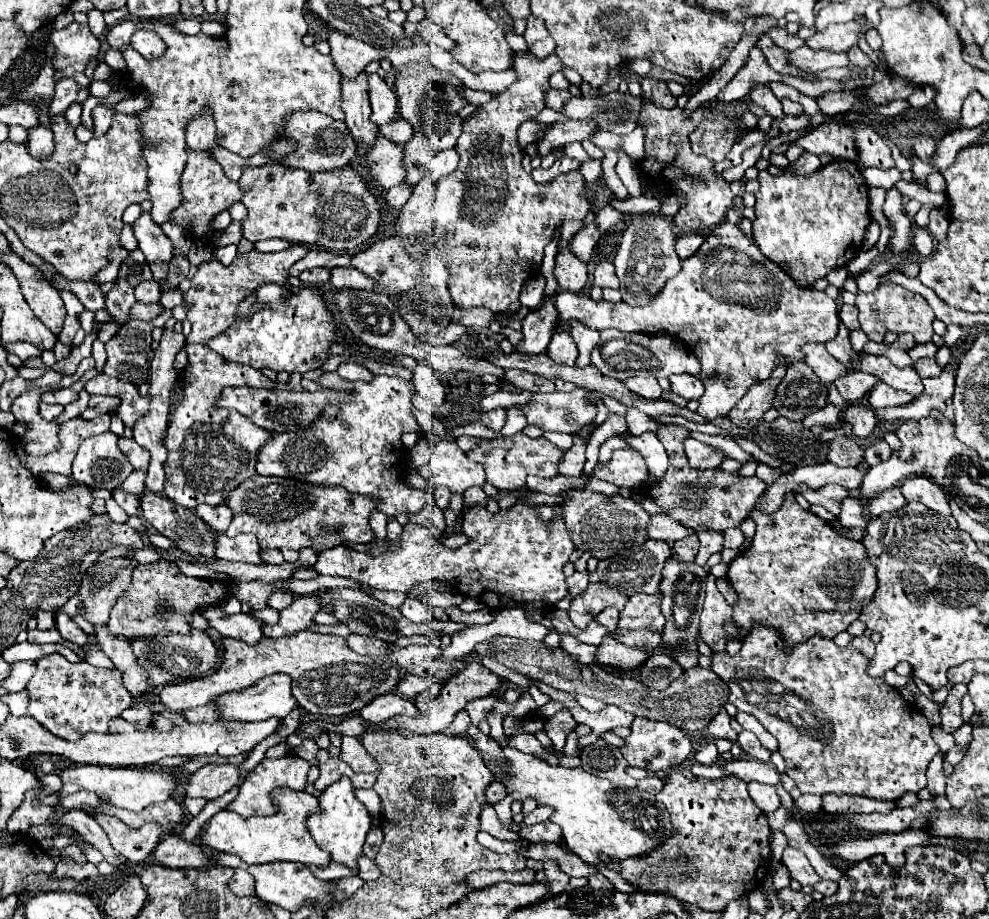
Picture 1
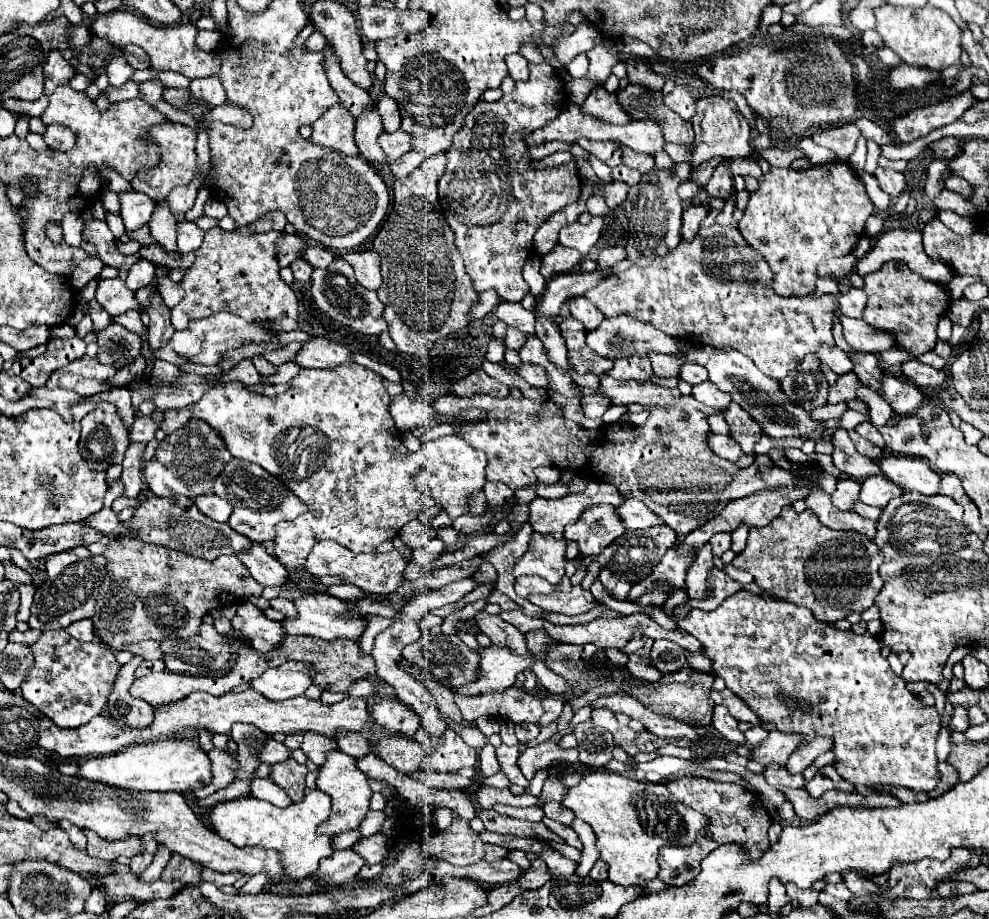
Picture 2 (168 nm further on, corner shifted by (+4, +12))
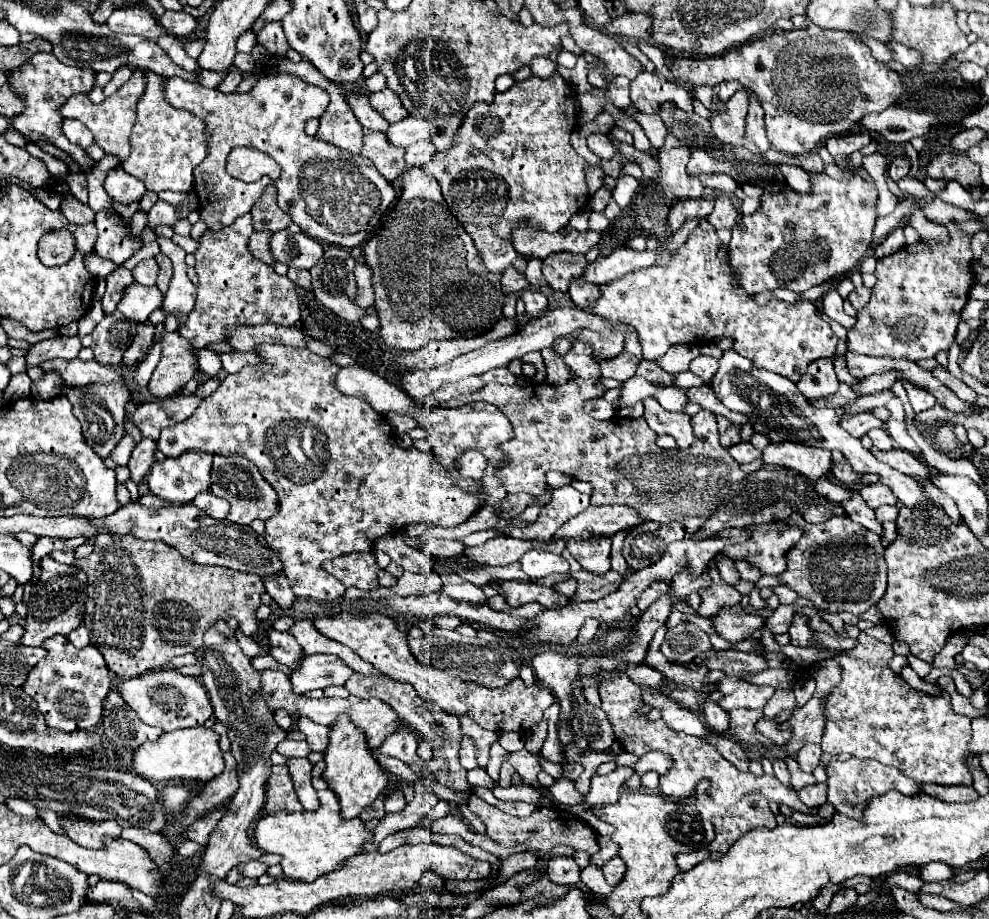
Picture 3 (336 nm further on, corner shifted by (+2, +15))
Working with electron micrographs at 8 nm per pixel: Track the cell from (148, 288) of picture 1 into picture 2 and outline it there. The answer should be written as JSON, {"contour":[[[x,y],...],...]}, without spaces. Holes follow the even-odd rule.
{"contour":[[[140,259],[138,263],[132,265],[132,269],[130,269],[128,277],[126,277],[126,285],[128,285],[132,291],[136,291],[136,289],[148,285],[148,283],[152,281],[152,277],[154,277],[154,265],[152,265],[150,261]]]}

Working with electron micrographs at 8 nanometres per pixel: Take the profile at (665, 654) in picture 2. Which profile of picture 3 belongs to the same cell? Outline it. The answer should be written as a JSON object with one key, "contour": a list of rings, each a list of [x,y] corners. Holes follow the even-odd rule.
{"contour":[[[680,622],[668,628],[660,652],[674,664],[690,664],[698,654],[712,650],[710,636],[692,622]]]}

